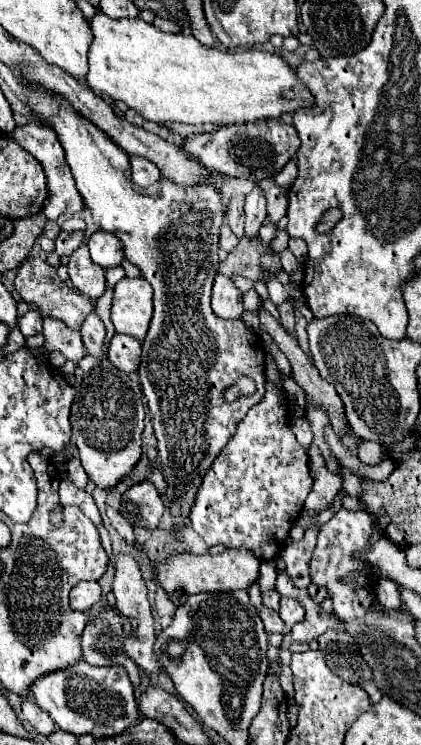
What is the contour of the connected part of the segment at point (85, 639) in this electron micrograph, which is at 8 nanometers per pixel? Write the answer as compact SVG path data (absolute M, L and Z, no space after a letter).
M90 618L82 634L82 652L84 660L94 666L124 666L134 688L139 685L140 675L137 664L124 654L122 638L116 634L102 618Z

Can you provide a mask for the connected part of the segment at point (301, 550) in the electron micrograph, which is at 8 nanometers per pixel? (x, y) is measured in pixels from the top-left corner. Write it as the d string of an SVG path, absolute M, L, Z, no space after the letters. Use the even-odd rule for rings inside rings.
M318 528L306 530L306 534L300 542L288 544L282 552L286 570L298 588L310 586L310 558L312 558L314 546L316 546L316 534L318 534Z

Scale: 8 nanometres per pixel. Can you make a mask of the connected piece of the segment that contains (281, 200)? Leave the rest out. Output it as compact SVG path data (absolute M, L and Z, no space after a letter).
M262 180L258 186L260 186L260 190L264 190L264 196L266 196L267 215L276 224L280 218L286 216L288 208L286 190L280 190L272 180Z

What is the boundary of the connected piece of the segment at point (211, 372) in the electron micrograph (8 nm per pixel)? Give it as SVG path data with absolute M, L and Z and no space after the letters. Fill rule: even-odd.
M28 84L28 104L32 112L52 126L66 152L66 162L76 180L84 202L88 204L94 222L112 232L122 244L126 258L142 270L142 276L154 288L154 316L146 338L142 340L142 364L138 368L140 384L144 396L148 398L148 408L152 412L152 424L158 438L158 460L162 464L162 474L168 482L168 502L174 516L174 526L180 530L188 522L188 514L210 464L216 460L218 452L226 446L228 438L234 436L238 422L246 412L258 404L264 396L264 344L242 320L222 320L210 308L210 290L218 266L218 236L224 222L226 206L222 202L220 190L212 182L198 186L182 186L160 178L156 192L144 196L130 178L130 158L120 150L102 130L98 130L90 120L80 116L66 100L56 94L48 94L42 86ZM240 376L250 376L256 382L256 392L250 396L240 396L234 402L226 402L222 392L232 386Z

